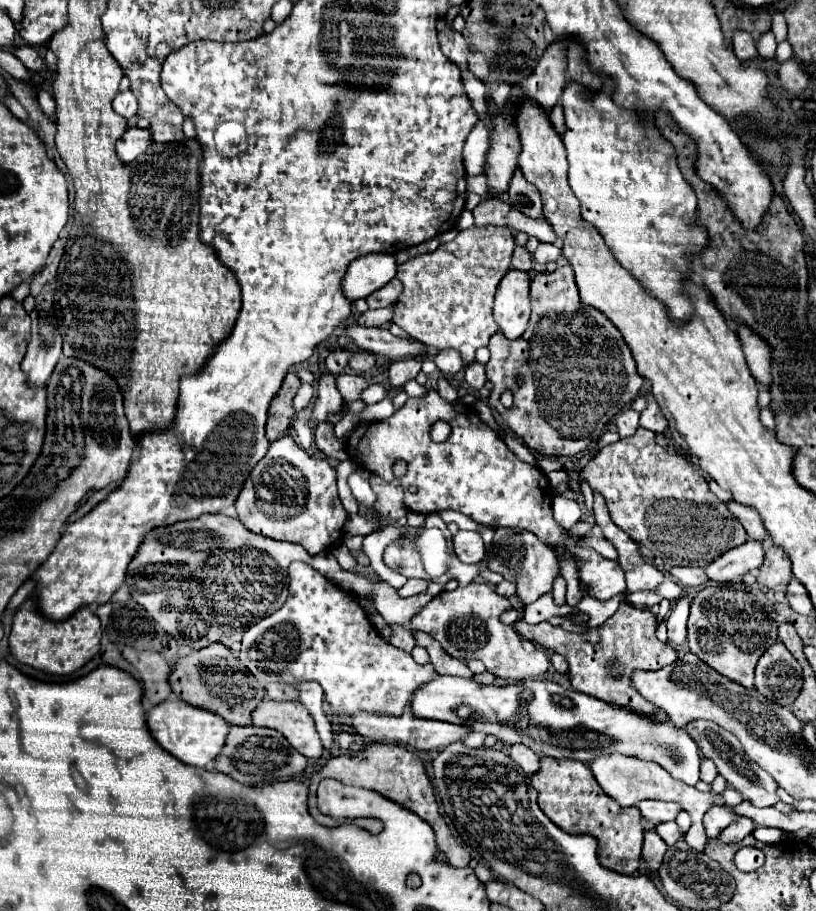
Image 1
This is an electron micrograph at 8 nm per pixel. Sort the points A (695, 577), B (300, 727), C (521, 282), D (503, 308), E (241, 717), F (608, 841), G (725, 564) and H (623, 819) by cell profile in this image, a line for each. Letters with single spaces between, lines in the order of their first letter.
A
B
C D
E
F H
G

